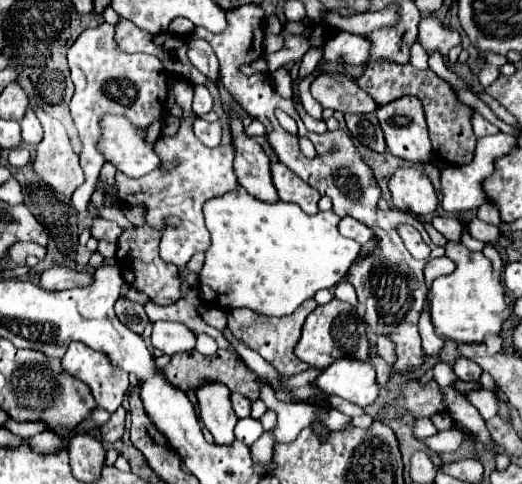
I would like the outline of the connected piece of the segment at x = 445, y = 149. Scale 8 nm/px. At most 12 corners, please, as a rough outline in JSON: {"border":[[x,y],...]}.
{"border":[[379,63],[357,85],[377,105],[415,95],[437,159],[471,163],[471,107],[431,69]]}

